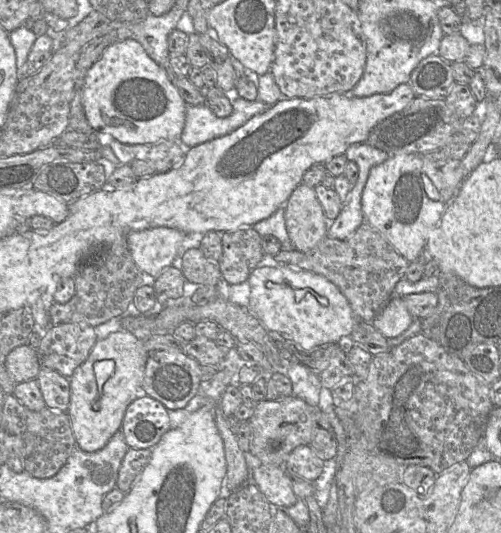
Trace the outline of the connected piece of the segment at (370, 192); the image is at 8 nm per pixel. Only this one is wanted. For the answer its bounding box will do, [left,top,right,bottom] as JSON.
[361,155,446,262]

